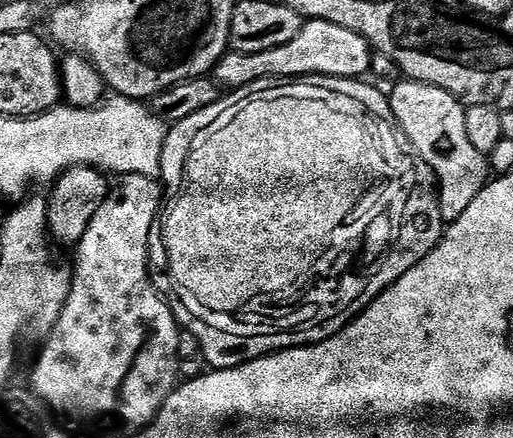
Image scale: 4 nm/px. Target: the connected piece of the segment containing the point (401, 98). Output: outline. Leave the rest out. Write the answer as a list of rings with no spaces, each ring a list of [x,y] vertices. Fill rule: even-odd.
[[[400,81],[392,94],[390,90],[396,125],[408,146],[422,159],[423,165],[429,166],[436,175],[442,216],[445,223],[451,224],[462,216],[462,212],[466,212],[466,208],[470,208],[474,196],[478,196],[478,192],[488,185],[489,159],[471,143],[470,132],[466,128],[467,109],[464,103],[434,84]]]

